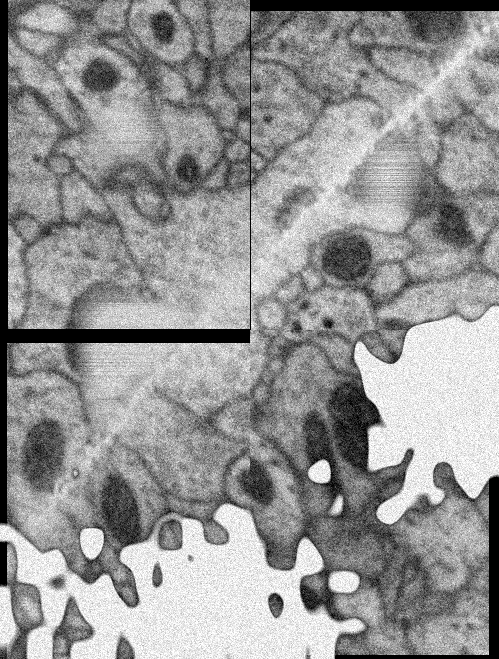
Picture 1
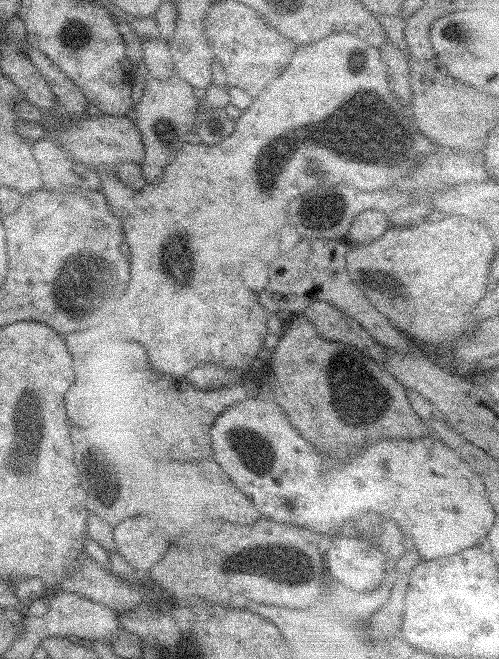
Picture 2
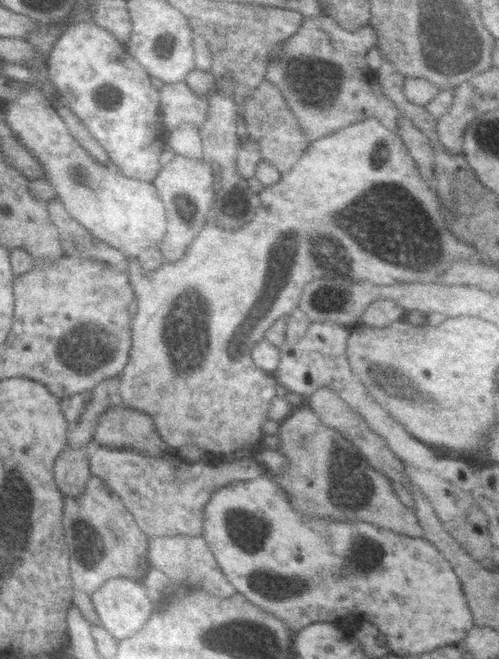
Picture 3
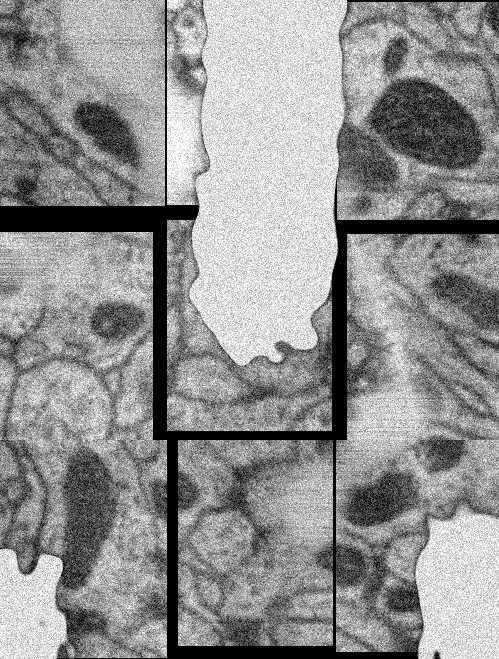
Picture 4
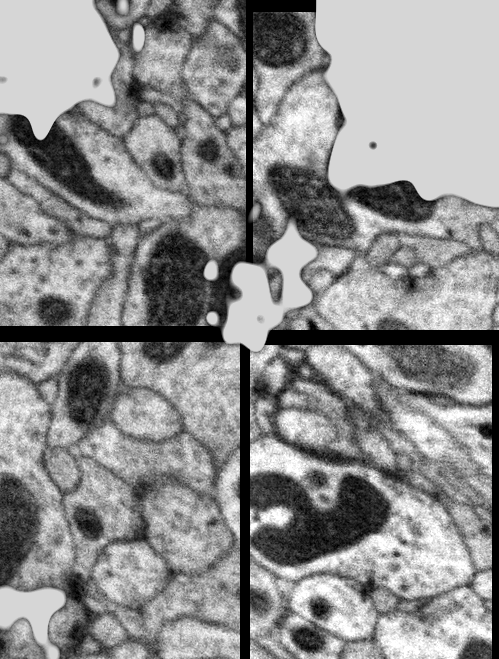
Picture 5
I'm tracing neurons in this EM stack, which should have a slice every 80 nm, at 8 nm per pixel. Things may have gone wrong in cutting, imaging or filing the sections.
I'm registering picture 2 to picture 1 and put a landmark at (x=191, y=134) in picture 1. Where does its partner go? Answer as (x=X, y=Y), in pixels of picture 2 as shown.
(x=166, y=90)

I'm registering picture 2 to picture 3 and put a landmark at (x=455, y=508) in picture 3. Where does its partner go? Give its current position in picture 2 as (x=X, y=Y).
(x=467, y=407)

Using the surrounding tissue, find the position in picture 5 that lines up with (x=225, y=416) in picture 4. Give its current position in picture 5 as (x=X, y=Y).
(x=148, y=447)

